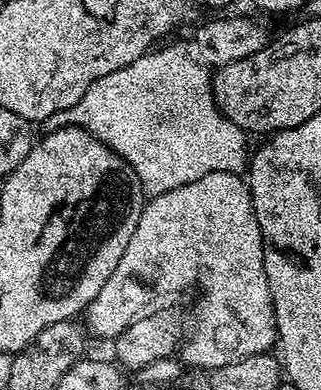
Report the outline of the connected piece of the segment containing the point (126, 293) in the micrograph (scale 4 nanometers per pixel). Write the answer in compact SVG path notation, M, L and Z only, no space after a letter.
M211 172L207 176L199 176L195 180L191 180L191 184L183 184L179 188L171 188L162 194L152 195L146 201L141 208L139 224L135 224L135 232L131 232L131 240L127 240L127 249L123 252L121 259L119 259L119 264L115 264L115 272L111 272L107 284L103 284L103 288L99 288L99 296L95 296L95 300L91 300L89 307L83 311L83 319L85 318L86 322L84 322L84 325L87 327L88 333L92 337L94 334L97 338L116 340L135 319L142 317L143 311L146 309L144 306L149 302L149 282L154 282L161 290L189 290L192 286L197 286L198 292L201 293L197 298L197 315L193 318L193 327L190 330L188 327L187 337L179 350L180 361L186 367L196 368L201 372L211 372L215 368L223 368L223 364L235 364L235 360L243 360L247 356L263 354L274 349L275 343L278 341L277 321L275 320L275 308L271 300L271 284L267 284L265 241L261 235L259 220L255 216L253 197L249 194L248 181L241 174Z

